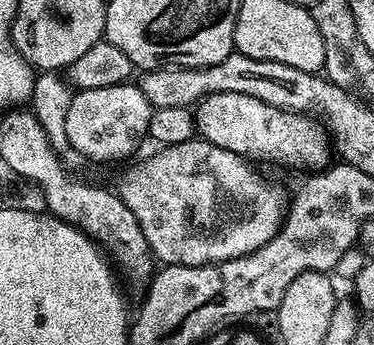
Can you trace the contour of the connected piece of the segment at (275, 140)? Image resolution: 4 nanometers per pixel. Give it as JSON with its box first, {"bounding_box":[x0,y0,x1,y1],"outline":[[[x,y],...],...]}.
{"bounding_box":[193,93,331,173],"outline":[[[212,93],[193,108],[193,113],[197,134],[220,149],[228,149],[232,153],[249,157],[251,160],[271,159],[272,162],[283,163],[286,167],[307,167],[307,172],[310,173],[323,170],[331,162],[330,132],[309,113],[283,111],[280,107],[273,107],[256,97],[248,97],[244,93]]]}

